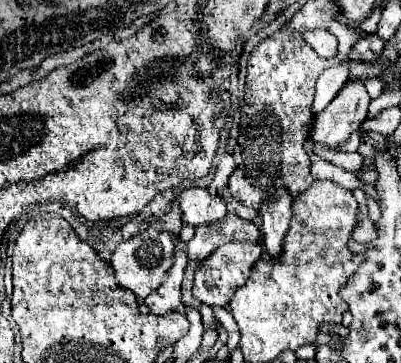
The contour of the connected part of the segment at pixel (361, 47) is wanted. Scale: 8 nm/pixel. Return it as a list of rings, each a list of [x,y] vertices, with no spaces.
[[[366,35],[350,51],[350,61],[376,61],[382,49],[384,49],[384,41],[378,35]]]

